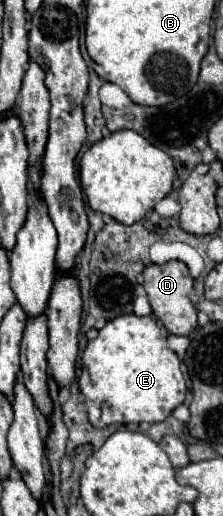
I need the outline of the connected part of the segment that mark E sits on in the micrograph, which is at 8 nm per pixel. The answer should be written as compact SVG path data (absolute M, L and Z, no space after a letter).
M119 315L111 319L97 337L91 339L81 355L81 371L78 384L87 405L89 422L96 428L106 428L111 424L159 423L185 401L187 385L179 369L181 361L167 347L167 337L157 325L155 317L137 317L137 315Z

